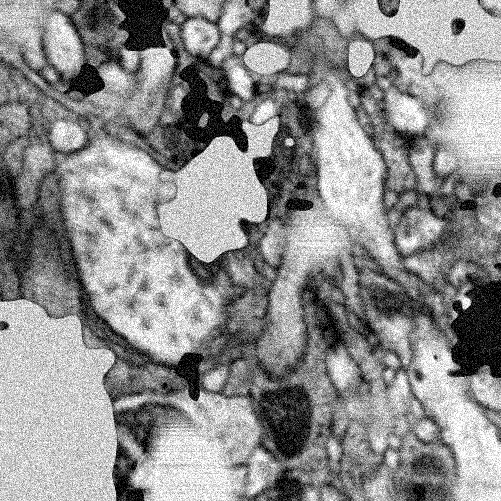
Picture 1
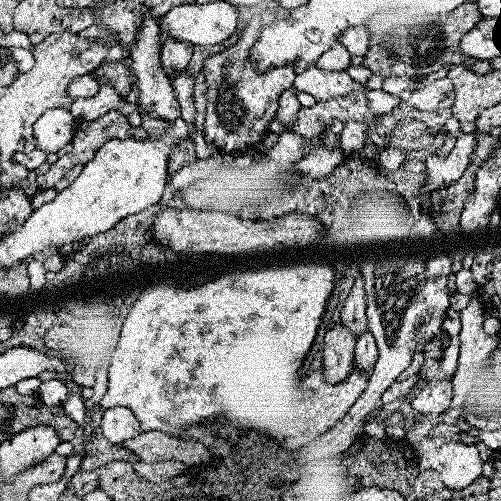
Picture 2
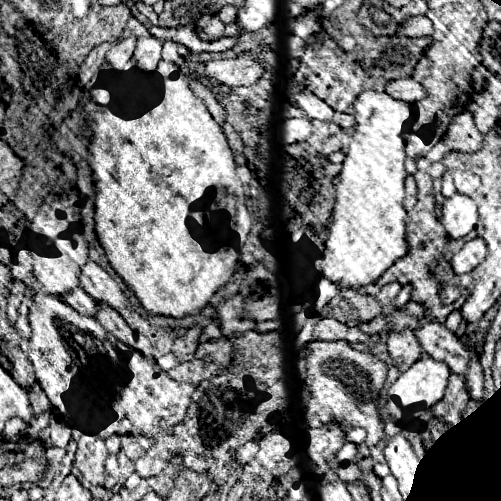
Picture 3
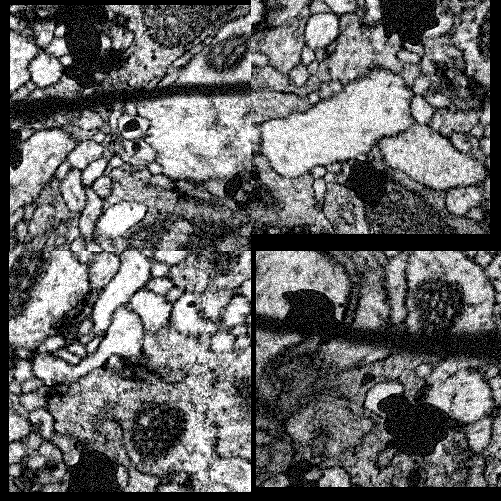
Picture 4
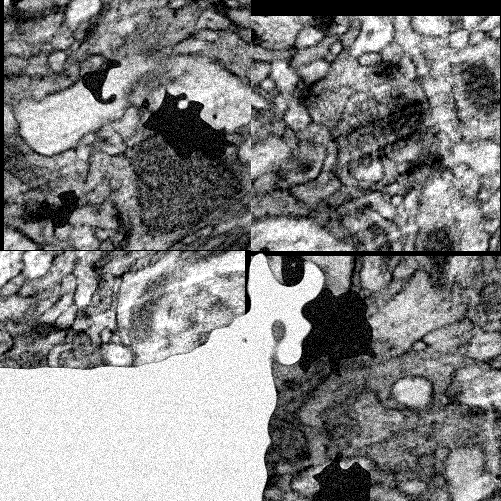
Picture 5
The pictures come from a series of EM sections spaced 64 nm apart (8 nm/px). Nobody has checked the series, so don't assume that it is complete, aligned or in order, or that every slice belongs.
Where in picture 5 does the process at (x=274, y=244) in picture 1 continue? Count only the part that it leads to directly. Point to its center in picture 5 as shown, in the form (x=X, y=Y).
(x=272, y=156)

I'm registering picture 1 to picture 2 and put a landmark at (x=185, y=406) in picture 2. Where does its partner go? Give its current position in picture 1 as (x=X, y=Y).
(x=73, y=201)

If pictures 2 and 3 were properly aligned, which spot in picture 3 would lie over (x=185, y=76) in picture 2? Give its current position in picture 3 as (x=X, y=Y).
(x=384, y=352)

